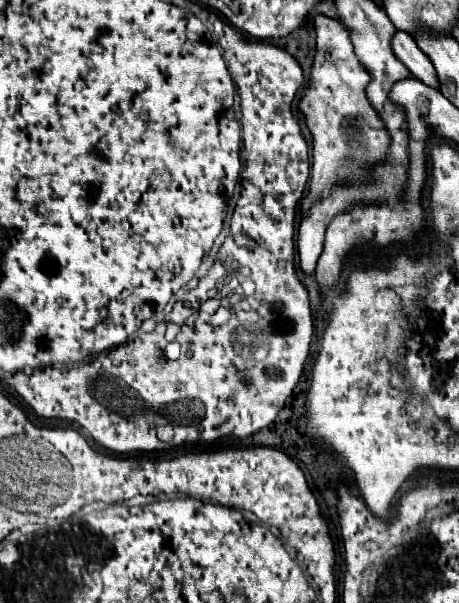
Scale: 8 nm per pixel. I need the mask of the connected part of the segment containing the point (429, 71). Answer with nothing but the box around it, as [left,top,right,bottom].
[391,30,439,88]

